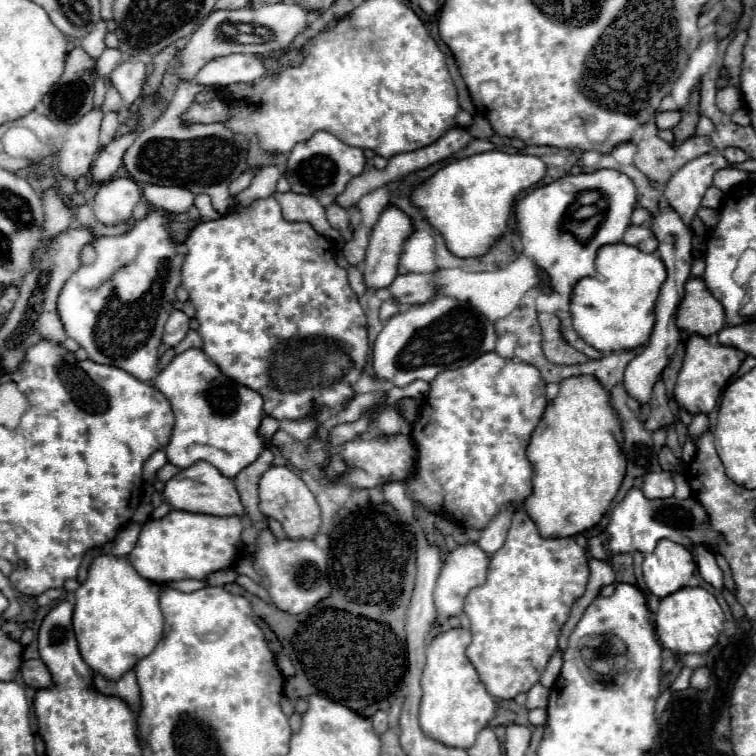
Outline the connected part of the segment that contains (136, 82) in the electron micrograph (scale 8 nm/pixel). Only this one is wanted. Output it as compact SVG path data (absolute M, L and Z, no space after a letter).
M131 58L127 62L121 62L111 74L111 84L117 88L121 98L131 104L135 98L139 98L143 84L145 84L145 64Z

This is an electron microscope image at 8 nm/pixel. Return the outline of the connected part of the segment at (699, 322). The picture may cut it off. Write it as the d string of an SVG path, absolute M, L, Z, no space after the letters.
M701 278L687 280L685 298L677 312L677 326L703 338L713 338L725 326L725 310Z

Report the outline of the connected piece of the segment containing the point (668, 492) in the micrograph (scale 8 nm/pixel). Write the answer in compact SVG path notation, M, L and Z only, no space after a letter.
M661 472L661 474L647 474L645 482L643 482L643 494L649 500L663 500L663 498L671 498L675 490L673 484L673 476L669 472Z

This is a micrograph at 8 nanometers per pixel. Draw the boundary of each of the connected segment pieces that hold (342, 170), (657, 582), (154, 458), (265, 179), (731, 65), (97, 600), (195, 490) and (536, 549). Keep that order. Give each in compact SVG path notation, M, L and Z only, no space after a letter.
M315 132L313 138L299 142L289 152L283 176L291 184L291 192L311 194L317 200L321 200L323 204L327 204L333 198L337 198L345 190L347 182L351 178L359 176L363 172L363 168L365 168L365 156L363 156L361 148L347 146L339 138L331 136L329 132Z
M661 540L643 560L643 578L651 594L665 598L689 584L697 566L691 552L671 540Z
M157 450L151 454L151 458L147 460L147 464L143 466L143 478L147 482L155 482L155 472L159 468L163 468L167 464L167 458L165 458L165 452L163 450Z
M277 166L261 168L261 170L255 174L251 186L235 196L237 204L239 204L239 206L249 206L251 202L255 202L255 200L259 200L259 198L269 198L269 196L273 196L273 194L275 194L275 184L277 184L279 178L281 178L281 172L279 172Z
M739 32L731 40L731 44L725 52L725 68L729 72L729 86L735 86L739 82L739 68L741 68L741 60L743 60L741 54L743 54L745 40L747 40L747 32Z
M95 556L87 580L75 590L73 628L83 660L93 672L117 680L143 656L151 654L163 636L163 614L159 610L161 586L141 578L129 558Z
M195 462L189 468L175 474L169 482L165 482L163 500L171 504L175 510L185 510L185 512L199 512L199 514L213 514L213 516L231 516L231 514L243 516L245 514L233 480L225 478L215 466L207 462Z
M521 510L513 514L507 540L489 562L485 584L473 588L465 598L465 614L471 622L473 640L467 646L467 658L475 666L487 692L501 700L511 700L519 692L529 692L539 682L549 658L557 650L557 638L571 606L583 596L589 578L589 564L585 550L569 538L541 538L533 520Z

